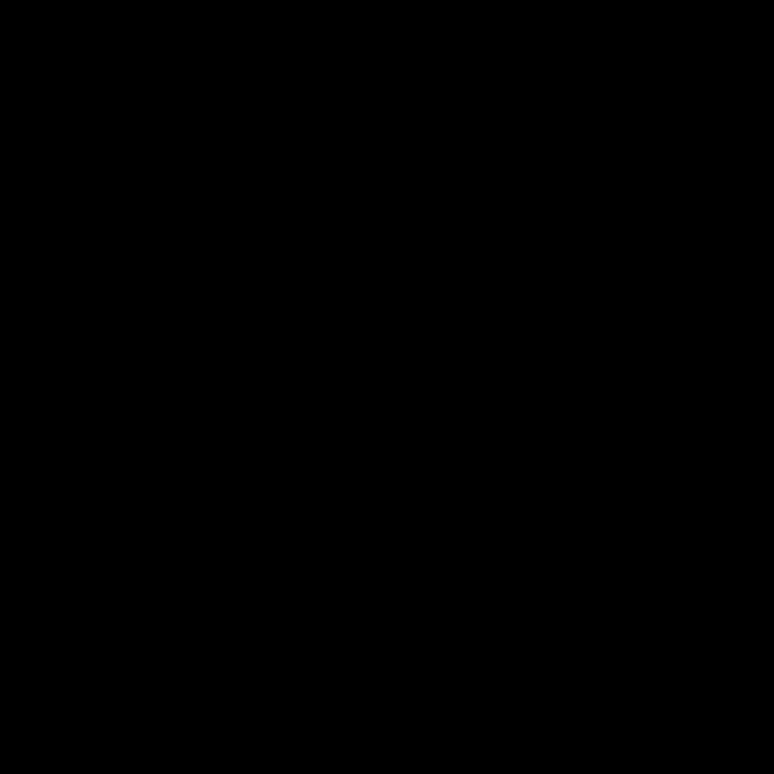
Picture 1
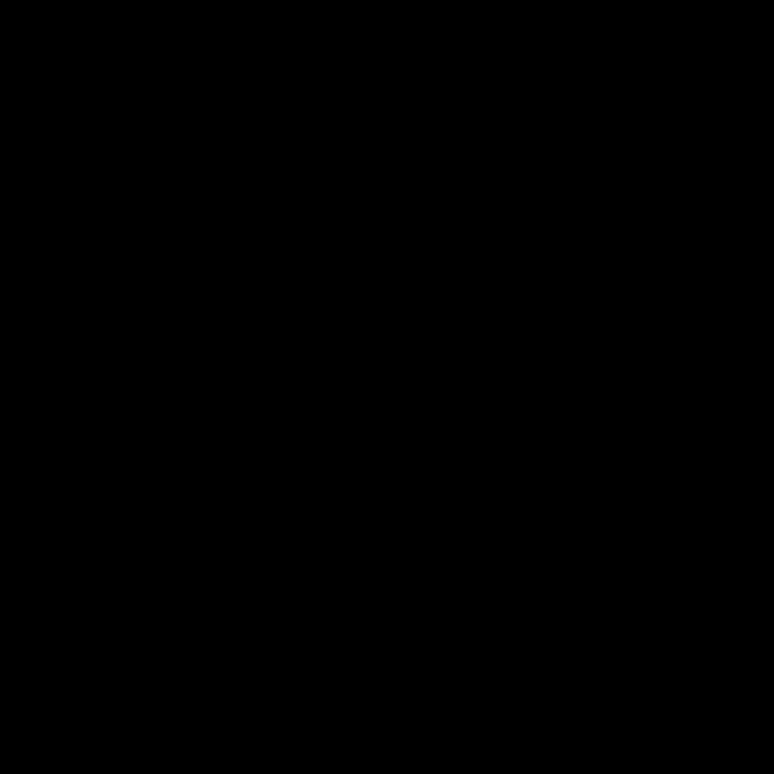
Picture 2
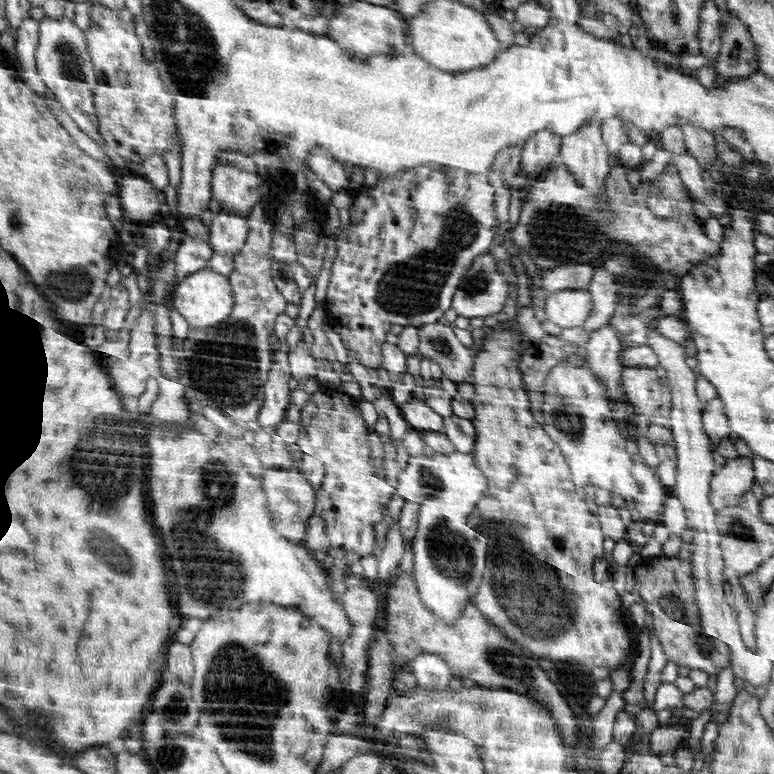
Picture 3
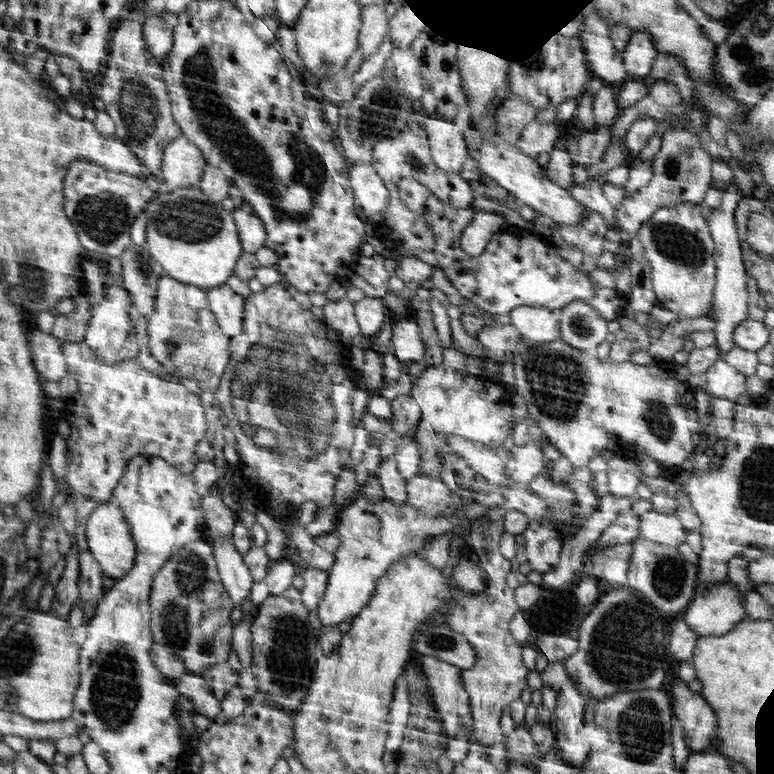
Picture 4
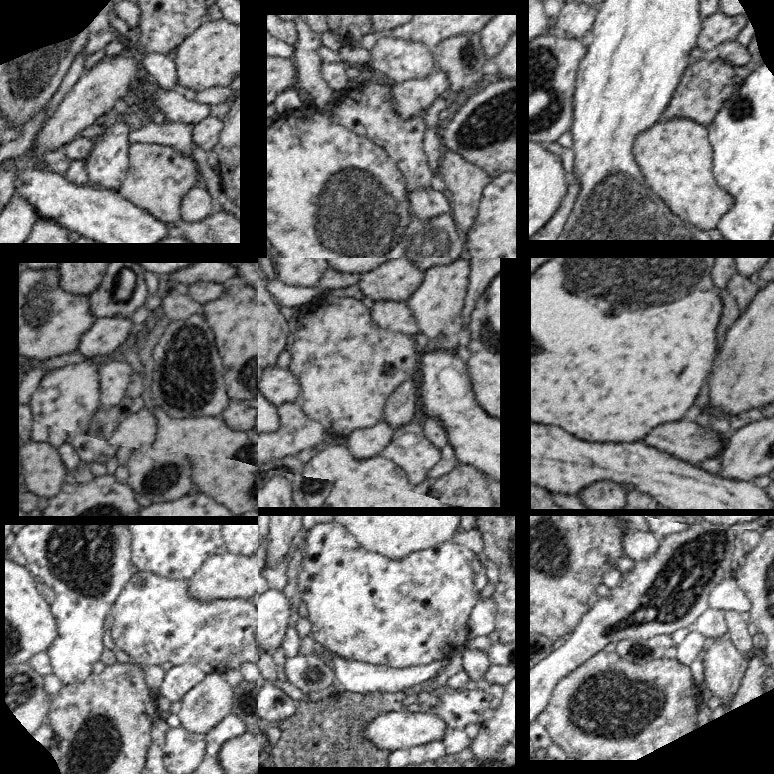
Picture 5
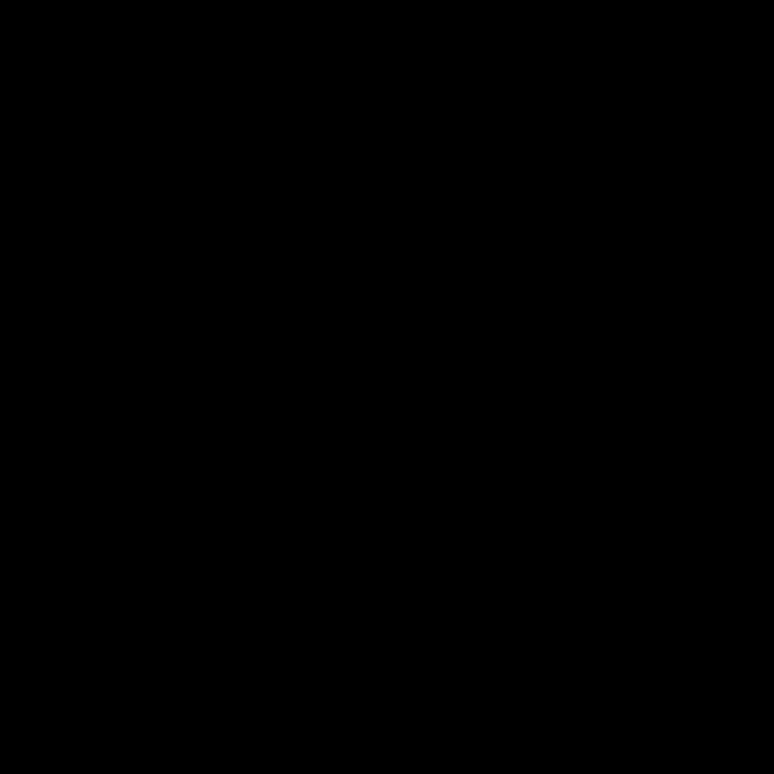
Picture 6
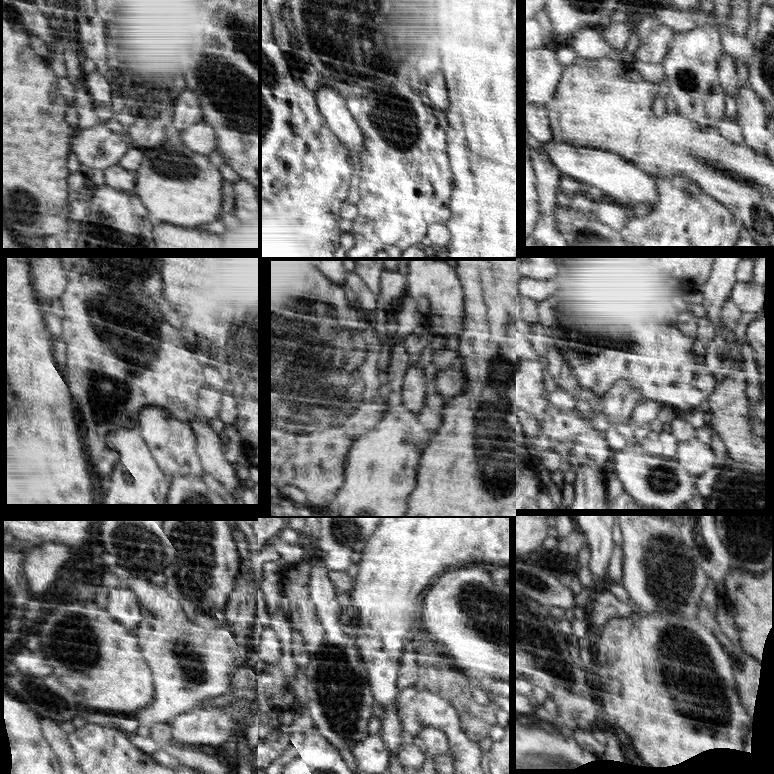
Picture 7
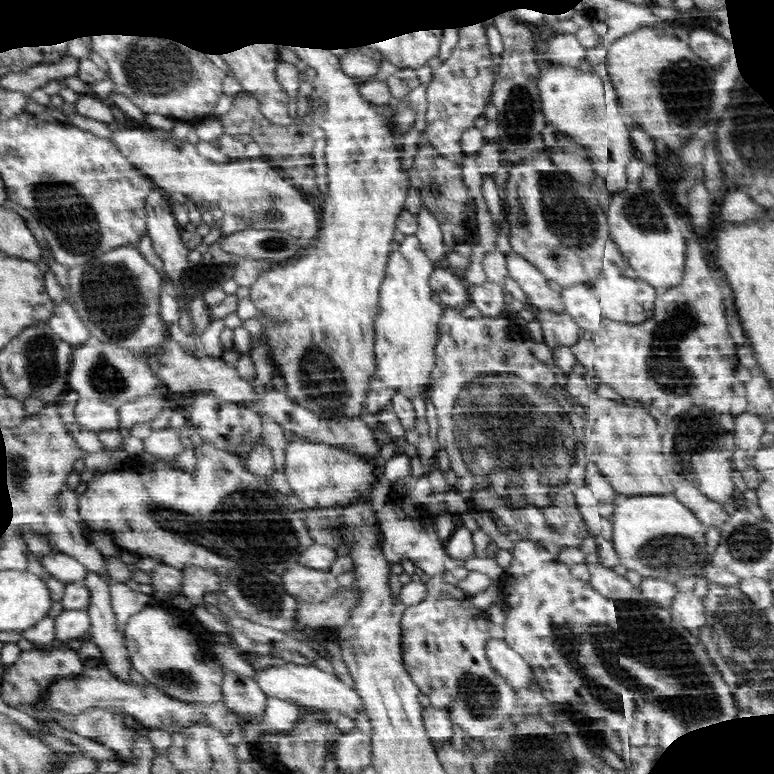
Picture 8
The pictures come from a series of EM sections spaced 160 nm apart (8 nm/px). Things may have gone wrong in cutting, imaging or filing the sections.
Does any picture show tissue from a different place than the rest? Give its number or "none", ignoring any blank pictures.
5

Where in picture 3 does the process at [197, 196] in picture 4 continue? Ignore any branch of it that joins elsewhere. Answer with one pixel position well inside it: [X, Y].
[206, 299]

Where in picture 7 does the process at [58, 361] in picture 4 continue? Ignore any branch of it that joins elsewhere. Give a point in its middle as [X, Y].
[50, 277]

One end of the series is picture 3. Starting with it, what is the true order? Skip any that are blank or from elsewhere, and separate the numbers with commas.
3, 7, 8, 4

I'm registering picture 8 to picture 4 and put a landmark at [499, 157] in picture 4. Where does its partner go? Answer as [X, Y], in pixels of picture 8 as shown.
[383, 718]

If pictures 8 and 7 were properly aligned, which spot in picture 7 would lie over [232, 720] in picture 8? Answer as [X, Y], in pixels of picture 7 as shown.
[659, 136]

